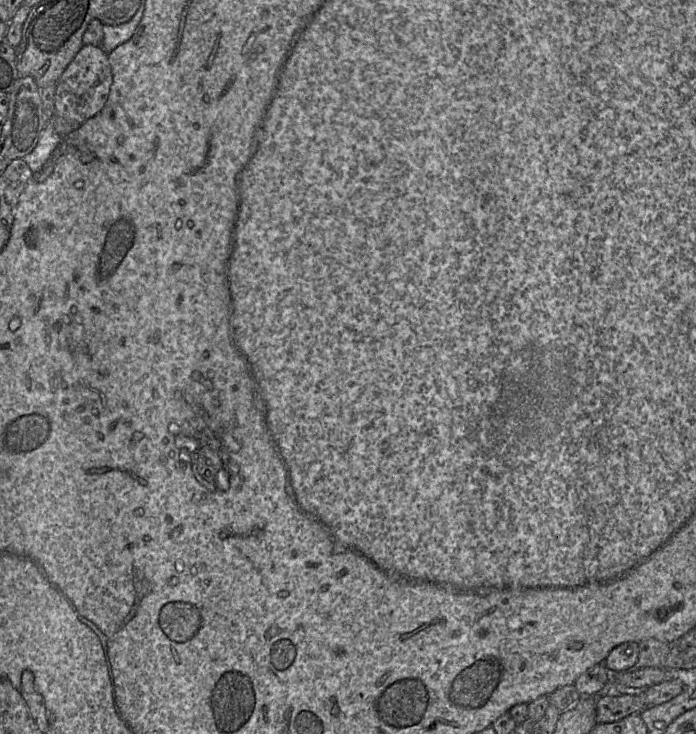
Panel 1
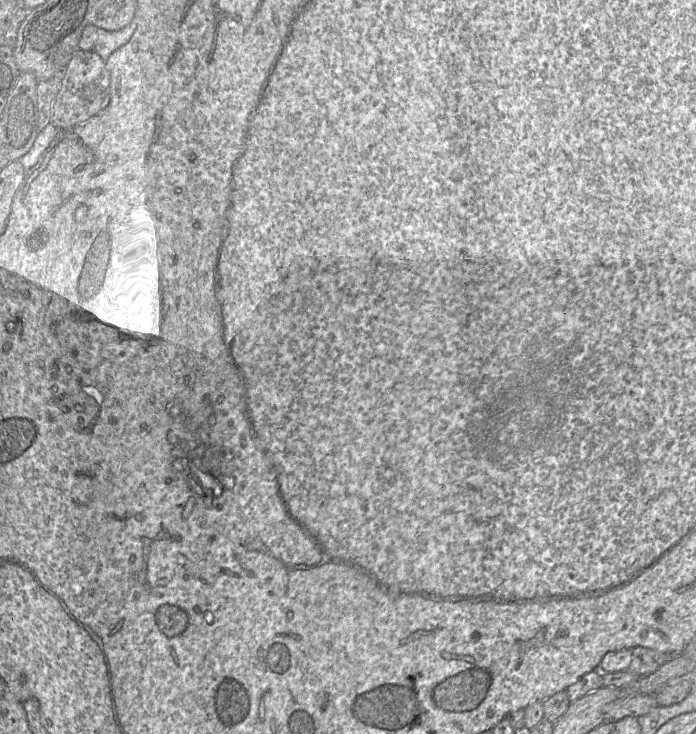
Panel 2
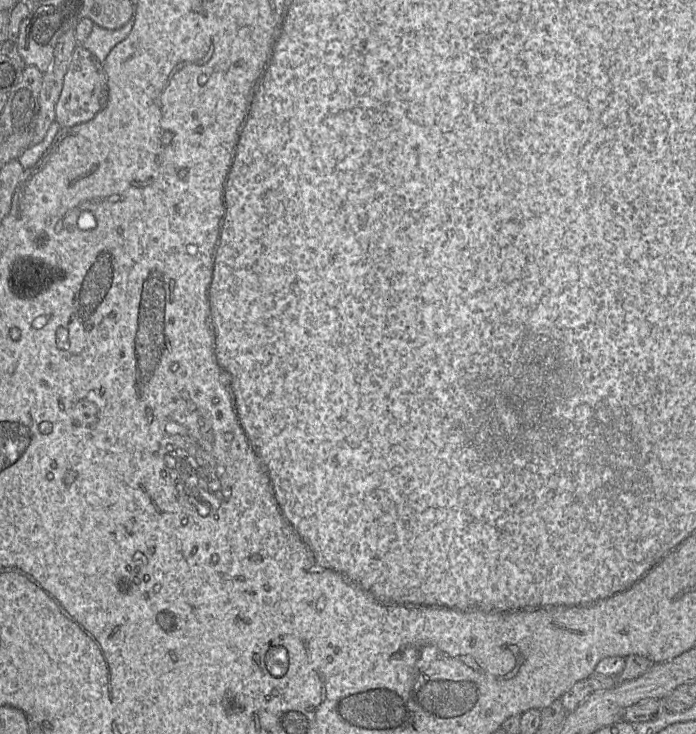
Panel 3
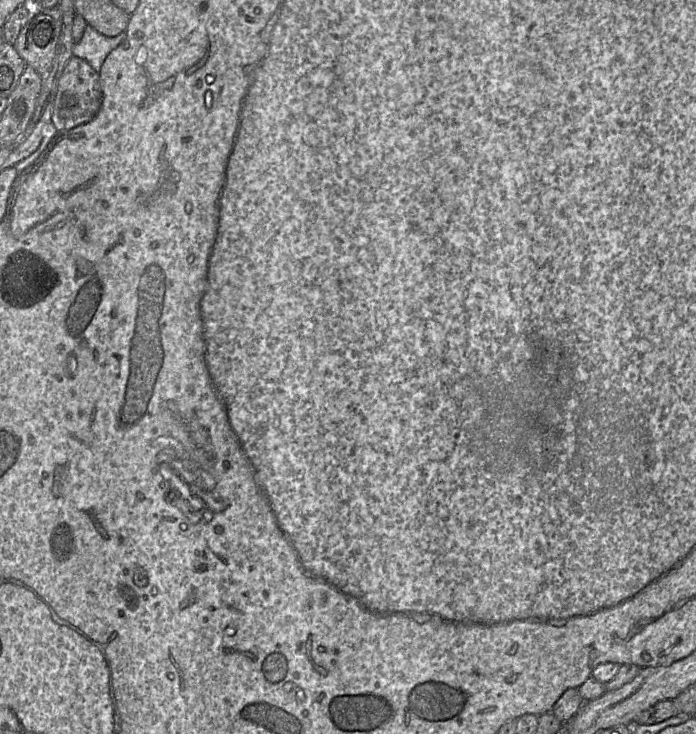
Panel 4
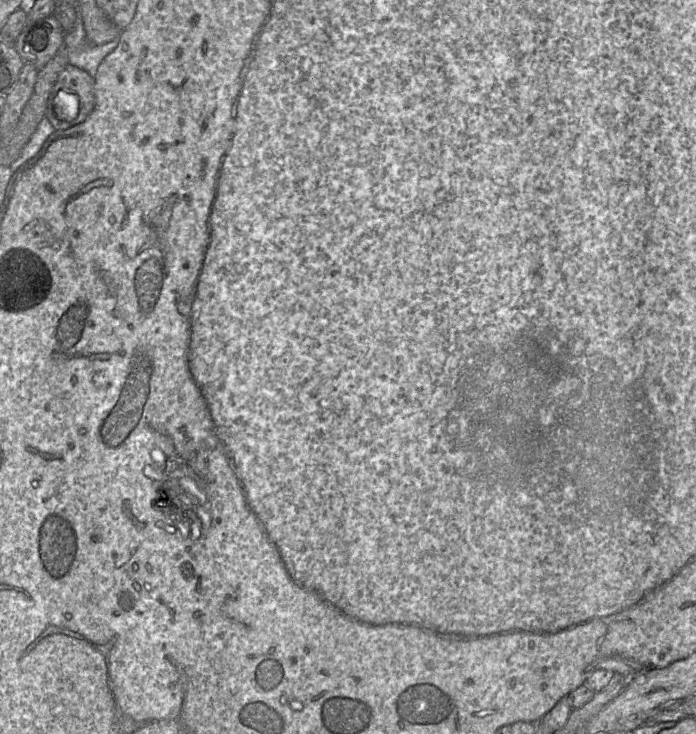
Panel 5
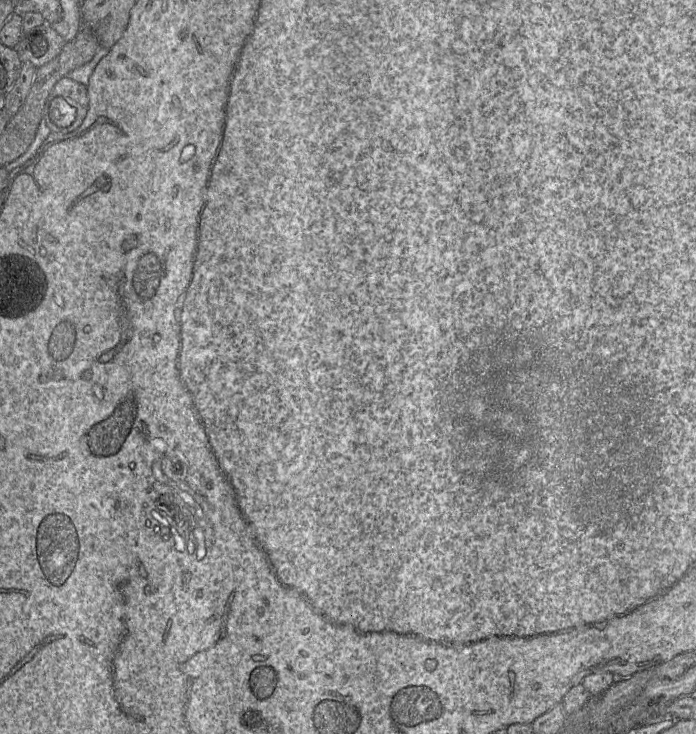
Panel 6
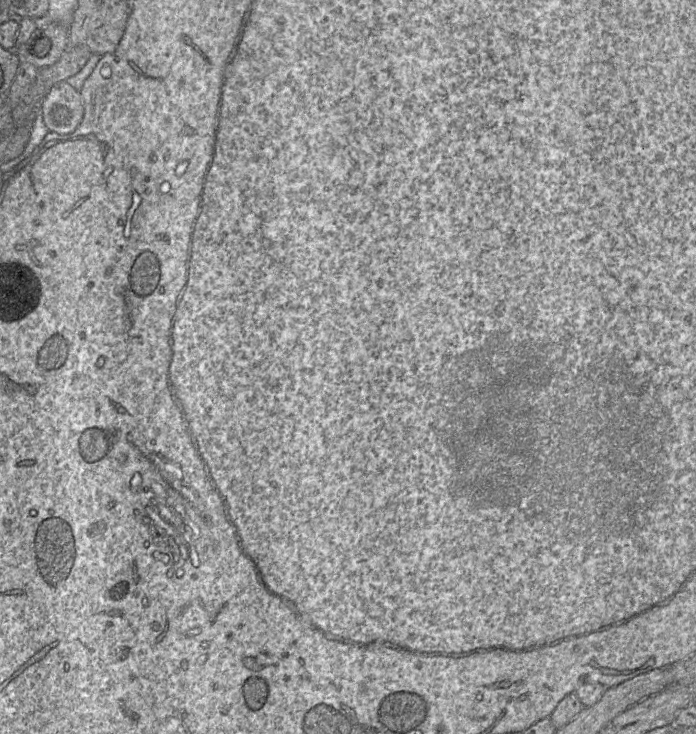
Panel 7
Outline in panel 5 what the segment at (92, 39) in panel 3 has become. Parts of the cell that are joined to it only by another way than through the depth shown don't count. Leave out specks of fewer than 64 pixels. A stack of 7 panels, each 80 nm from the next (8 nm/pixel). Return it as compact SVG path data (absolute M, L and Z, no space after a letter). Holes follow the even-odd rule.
M79 13L75 24L75 30L65 32L67 34L64 37L69 64L85 70L94 78L100 63L119 44L120 36L105 44L94 45L86 37Z

